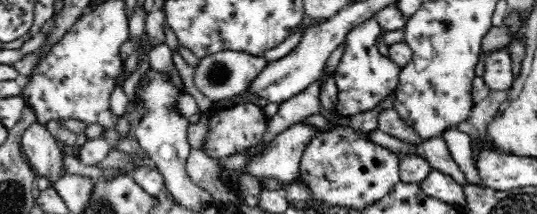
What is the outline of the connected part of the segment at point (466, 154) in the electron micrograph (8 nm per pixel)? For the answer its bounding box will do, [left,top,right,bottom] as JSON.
[442,128,485,187]

